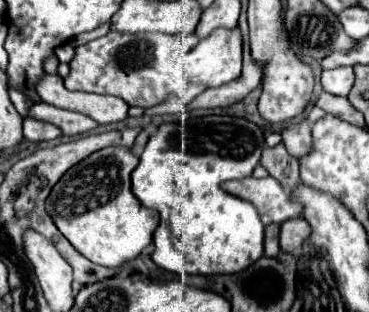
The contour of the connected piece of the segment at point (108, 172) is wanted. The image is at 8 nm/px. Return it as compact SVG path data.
M107 147L101 149L75 167L71 167L59 183L53 187L51 195L47 197L47 213L53 217L57 229L69 239L69 243L89 261L103 265L103 267L119 267L135 257L153 241L153 231L159 225L159 215L155 209L143 207L131 191L131 173L137 167L139 159L131 153L131 149L123 147Z

